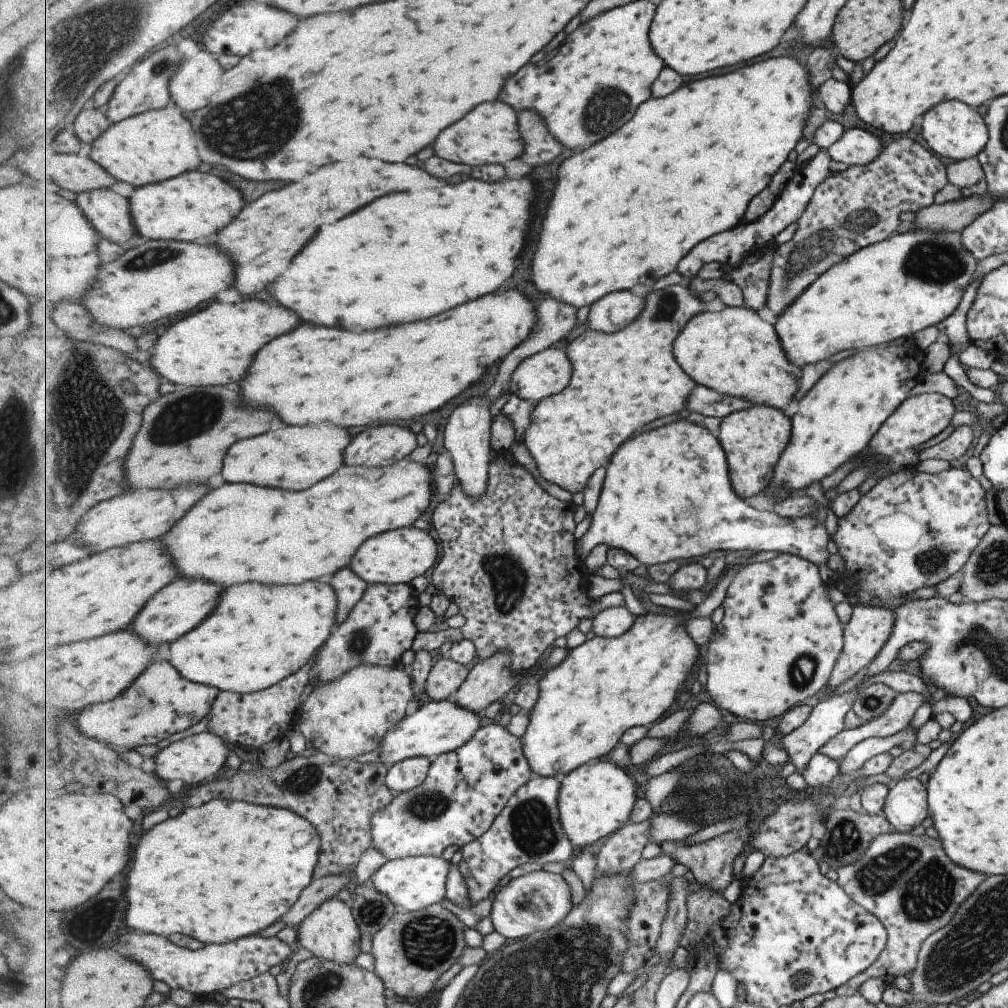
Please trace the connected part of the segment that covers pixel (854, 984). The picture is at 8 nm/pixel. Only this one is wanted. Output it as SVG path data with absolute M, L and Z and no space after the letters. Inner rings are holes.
M890 832L876 835L863 852L862 857L858 857L850 864L839 866L836 870L837 882L839 887L858 903L867 913L873 914L881 925L885 928L887 939L884 950L877 956L873 962L863 973L857 974L850 981L845 982L843 986L839 986L835 990L838 998L852 996L858 993L859 986L868 979L881 979L885 976L892 976L893 979L899 976L905 977L905 974L916 968L916 957L920 950L921 944L925 938L942 928L949 918L953 916L953 912L957 910L957 906L971 894L971 890L975 890L980 883L983 883L986 876L965 870L955 866L949 858L943 853L938 840L928 838L927 836L913 836L910 833Z

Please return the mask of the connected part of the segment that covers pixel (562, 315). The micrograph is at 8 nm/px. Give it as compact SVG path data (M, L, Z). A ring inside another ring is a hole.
M545 298L537 309L536 326L531 332L531 335L502 361L496 380L489 390L487 390L484 397L487 397L493 403L499 396L503 396L503 392L509 393L513 374L519 367L519 364L524 362L527 358L530 358L532 355L545 351L546 349L549 349L550 346L554 346L555 342L559 343L559 340L567 338L569 332L571 332L571 330L578 324L577 310L579 309L568 306L563 302L555 301L553 298Z

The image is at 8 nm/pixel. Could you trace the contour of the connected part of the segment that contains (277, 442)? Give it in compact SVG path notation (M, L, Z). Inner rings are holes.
M329 422L315 426L281 426L279 430L271 430L263 436L249 438L231 446L225 458L223 476L227 482L305 490L335 474L343 466L343 448L349 444L349 432Z

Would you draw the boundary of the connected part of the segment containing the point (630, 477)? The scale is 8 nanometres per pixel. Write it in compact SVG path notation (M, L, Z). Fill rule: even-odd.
M685 419L645 434L638 433L631 442L625 442L610 461L590 529L578 540L578 555L587 560L597 546L606 545L629 553L648 568L675 558L701 556L711 550L753 550L755 554L773 551L814 563L823 572L823 578L832 584L835 572L825 566L830 536L824 524L811 515L791 519L775 510L761 511L745 506L745 500L734 490L725 452L719 438L707 428ZM701 504L705 504L707 510L699 516L697 508ZM685 512L687 516L699 516L697 520L701 522L689 524L687 518L685 524ZM685 530L697 530L691 532L695 538L683 540Z

